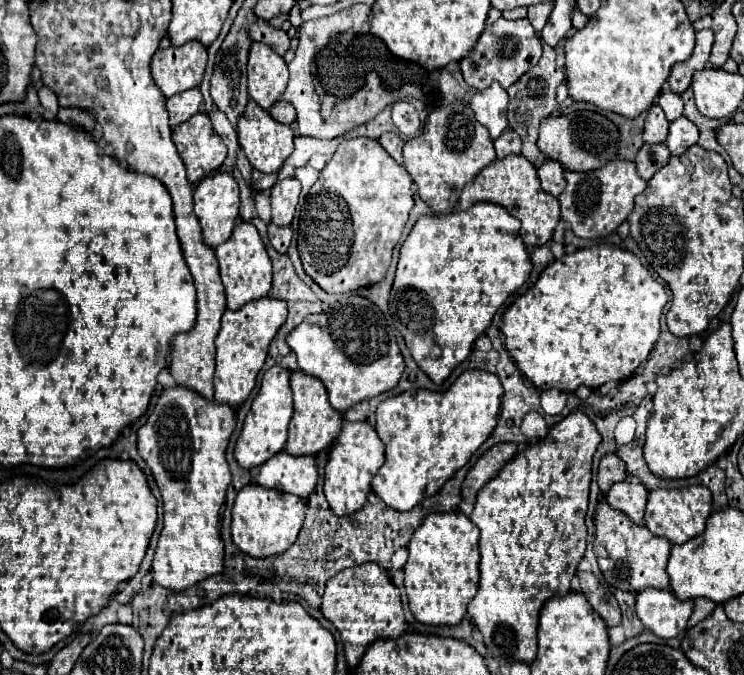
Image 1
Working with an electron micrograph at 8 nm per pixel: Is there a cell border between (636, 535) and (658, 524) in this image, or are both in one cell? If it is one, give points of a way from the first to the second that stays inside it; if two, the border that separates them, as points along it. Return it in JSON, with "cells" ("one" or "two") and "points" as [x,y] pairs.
{"cells":"two","points":[[645,525],[653,534],[656,534],[657,536],[663,538],[667,538],[667,540],[669,540],[669,542],[671,542],[672,545]]}

